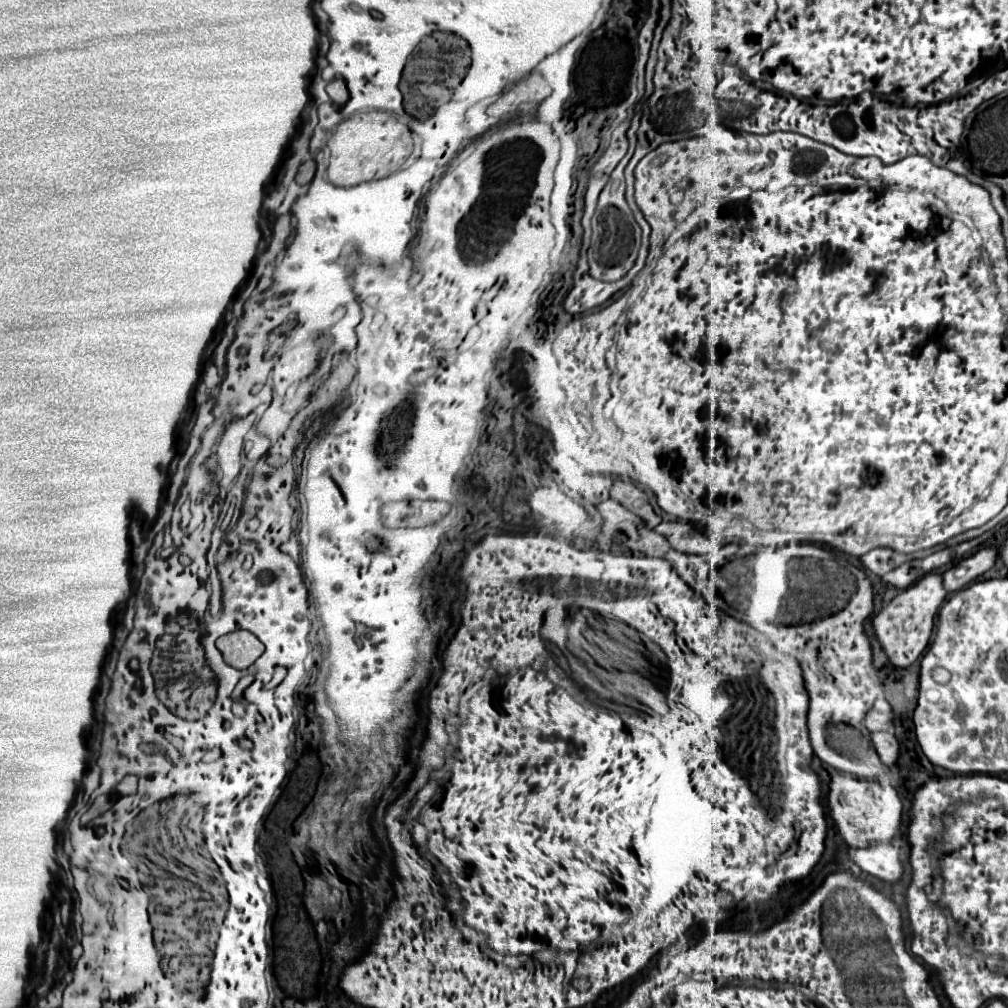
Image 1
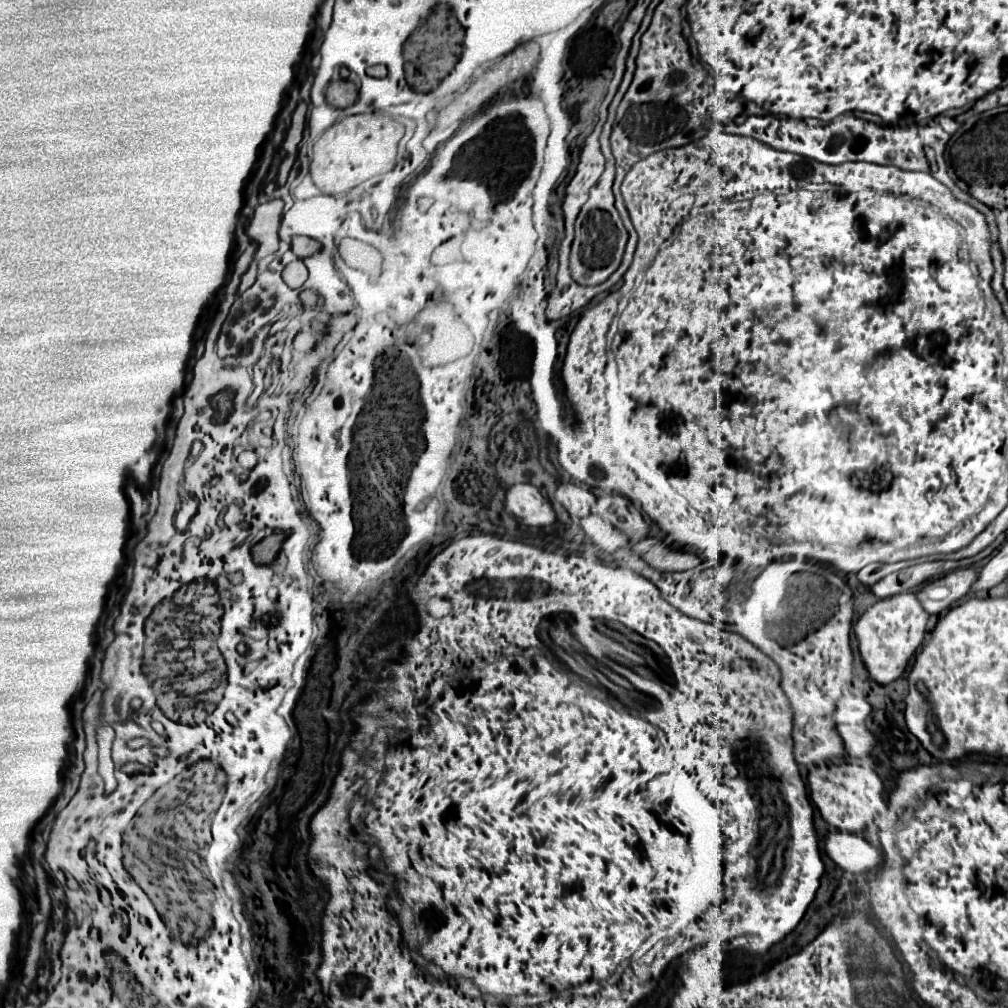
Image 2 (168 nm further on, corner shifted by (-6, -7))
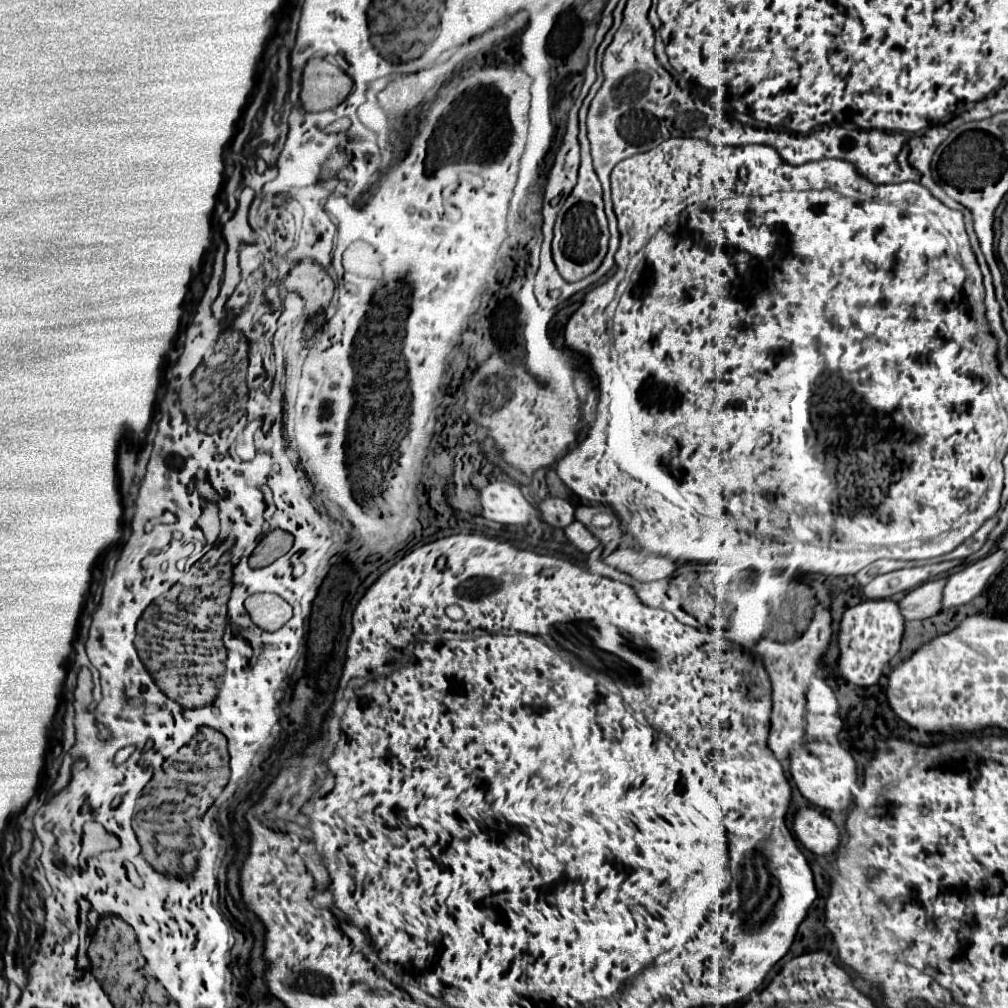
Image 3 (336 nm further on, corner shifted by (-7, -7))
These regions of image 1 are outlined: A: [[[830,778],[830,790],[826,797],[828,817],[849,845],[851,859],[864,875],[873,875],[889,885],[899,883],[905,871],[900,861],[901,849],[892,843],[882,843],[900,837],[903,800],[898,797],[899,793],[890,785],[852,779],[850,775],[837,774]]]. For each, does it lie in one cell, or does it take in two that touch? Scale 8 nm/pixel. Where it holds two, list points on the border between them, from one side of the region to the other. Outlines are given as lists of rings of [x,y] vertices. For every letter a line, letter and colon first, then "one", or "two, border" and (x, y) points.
A: two, border (881, 843), (875, 842), (865, 847), (852, 847), (850, 849)

